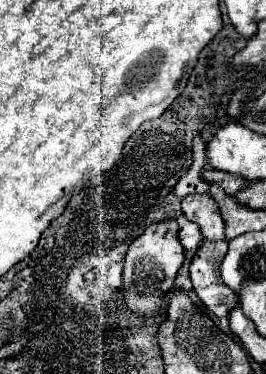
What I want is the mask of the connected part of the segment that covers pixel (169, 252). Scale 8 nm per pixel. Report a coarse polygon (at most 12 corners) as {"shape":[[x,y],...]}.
{"shape":[[174,219],[128,247],[130,311],[160,311],[184,261]]}

